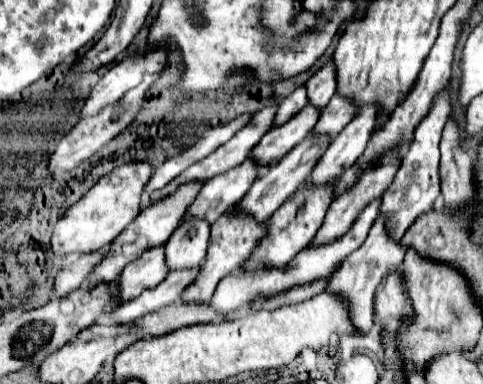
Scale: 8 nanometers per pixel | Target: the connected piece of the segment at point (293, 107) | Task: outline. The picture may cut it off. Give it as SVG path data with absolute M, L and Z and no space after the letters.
M298 87L294 89L278 107L278 113L276 113L276 125L282 125L286 123L288 119L292 119L302 107L308 105L308 95L306 95L306 87Z

